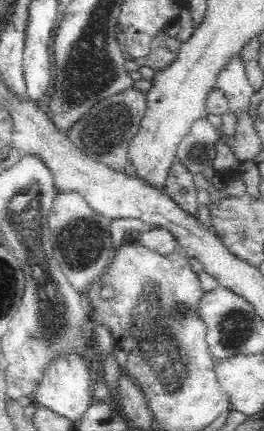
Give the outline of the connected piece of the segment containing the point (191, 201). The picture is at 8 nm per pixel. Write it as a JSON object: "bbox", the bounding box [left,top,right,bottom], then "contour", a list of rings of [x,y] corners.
{"bbox":[164,158,198,217],"contour":[[[176,158],[168,173],[164,192],[184,211],[188,211],[188,214],[196,217],[198,208],[197,189],[190,170]]]}

